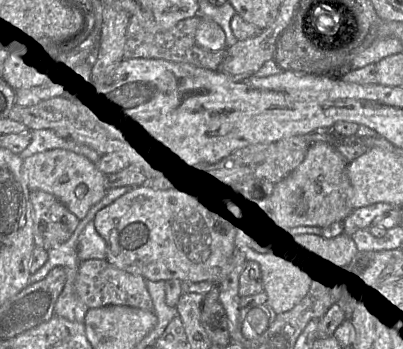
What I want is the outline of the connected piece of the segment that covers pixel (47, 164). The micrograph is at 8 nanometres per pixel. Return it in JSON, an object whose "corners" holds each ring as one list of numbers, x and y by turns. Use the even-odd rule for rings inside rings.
{"corners":[[64,149,37,153,23,160,22,174,30,191,44,191,57,198,79,220,107,193,105,174,82,155]]}

